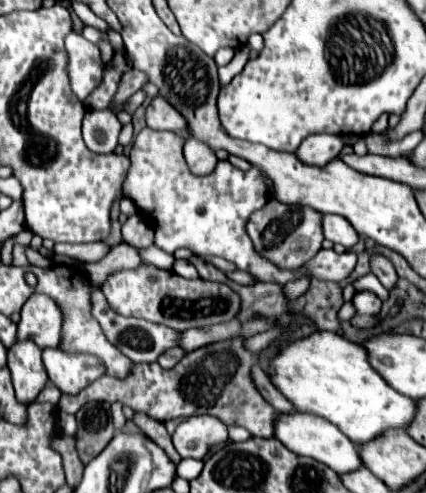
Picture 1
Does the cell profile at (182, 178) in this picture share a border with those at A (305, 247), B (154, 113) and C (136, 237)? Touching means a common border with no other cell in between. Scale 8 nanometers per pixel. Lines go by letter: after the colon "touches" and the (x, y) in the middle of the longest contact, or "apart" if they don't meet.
A: touches (256, 210)
B: touches (161, 130)
C: touches (149, 222)

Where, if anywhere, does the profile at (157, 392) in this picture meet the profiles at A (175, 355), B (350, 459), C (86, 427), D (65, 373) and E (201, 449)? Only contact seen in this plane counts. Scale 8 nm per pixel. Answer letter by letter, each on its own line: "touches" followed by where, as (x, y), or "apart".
A: touches (170, 368)
B: touches (274, 425)
C: touches (92, 401)
D: touches (83, 388)
E: touches (210, 415)

